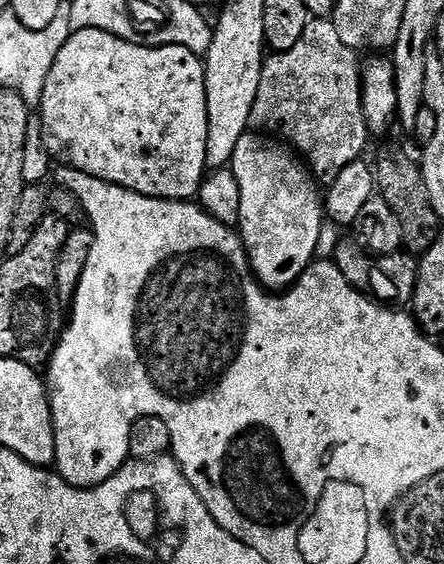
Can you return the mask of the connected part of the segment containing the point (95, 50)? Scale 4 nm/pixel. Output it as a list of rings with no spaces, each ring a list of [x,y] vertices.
[[[73,31],[69,40],[60,48],[56,60],[46,77],[46,83],[40,95],[42,102],[42,135],[51,159],[73,166],[86,174],[96,176],[105,182],[111,182],[125,190],[134,190],[149,198],[169,198],[171,200],[190,200],[197,195],[207,173],[206,149],[208,148],[208,104],[206,103],[206,67],[197,54],[188,52],[183,46],[143,46],[141,41],[126,41],[106,31]]]

